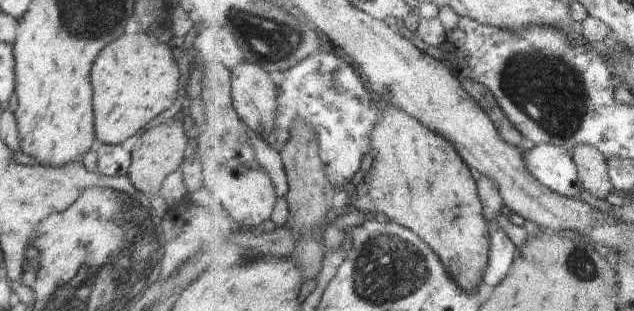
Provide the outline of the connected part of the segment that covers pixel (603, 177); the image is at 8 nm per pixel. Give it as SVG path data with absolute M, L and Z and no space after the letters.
M580 145L574 152L583 179L583 188L599 198L608 198L615 184L609 167L609 158L595 146Z

